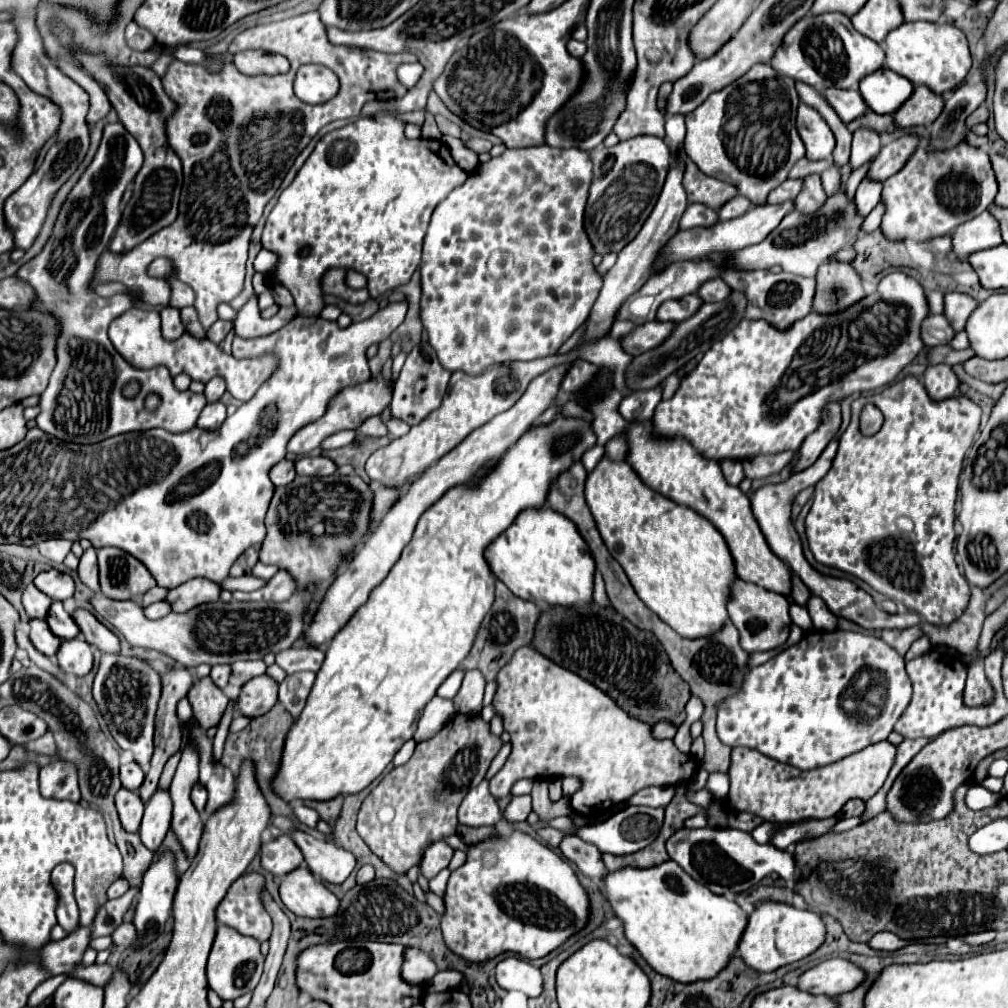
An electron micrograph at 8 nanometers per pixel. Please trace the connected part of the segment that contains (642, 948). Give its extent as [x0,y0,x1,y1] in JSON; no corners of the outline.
[603,861,749,983]

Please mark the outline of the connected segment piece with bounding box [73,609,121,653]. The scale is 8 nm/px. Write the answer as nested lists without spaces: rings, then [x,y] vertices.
[[[77,609],[73,613],[73,619],[79,625],[81,635],[85,637],[87,643],[95,645],[103,653],[119,653],[119,649],[121,649],[119,647],[119,639],[103,623],[99,623],[93,617],[93,613],[89,613],[85,609]]]

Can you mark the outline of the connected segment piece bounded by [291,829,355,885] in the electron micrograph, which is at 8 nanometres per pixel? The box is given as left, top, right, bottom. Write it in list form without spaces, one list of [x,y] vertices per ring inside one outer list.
[[[297,829],[291,839],[297,843],[301,853],[305,855],[305,865],[313,869],[313,875],[317,875],[325,883],[341,885],[351,871],[355,869],[355,857],[343,847],[337,847],[335,843],[315,839],[313,835]]]

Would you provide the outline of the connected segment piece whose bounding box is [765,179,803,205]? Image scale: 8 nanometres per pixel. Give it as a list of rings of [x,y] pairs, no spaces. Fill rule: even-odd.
[[[787,179],[777,189],[773,189],[773,193],[769,193],[769,201],[765,201],[765,203],[775,205],[775,203],[783,203],[787,199],[795,199],[801,191],[801,185],[803,185],[801,179]]]

